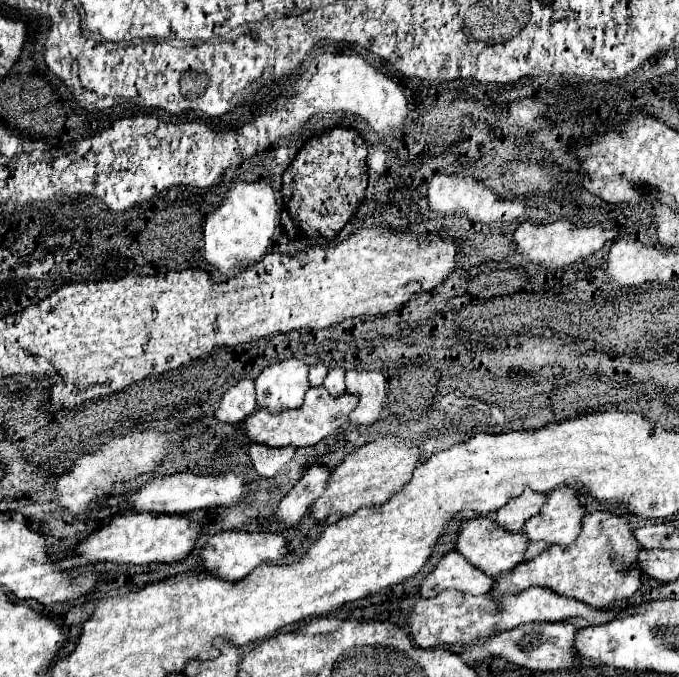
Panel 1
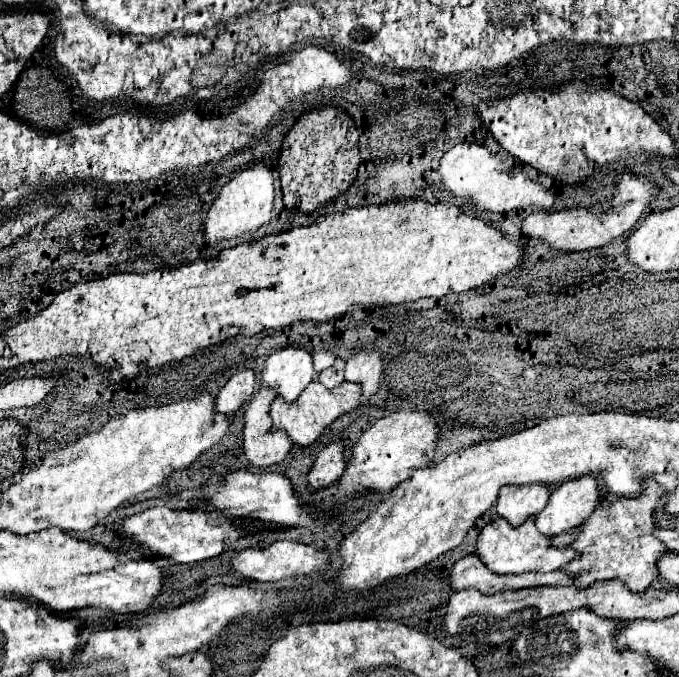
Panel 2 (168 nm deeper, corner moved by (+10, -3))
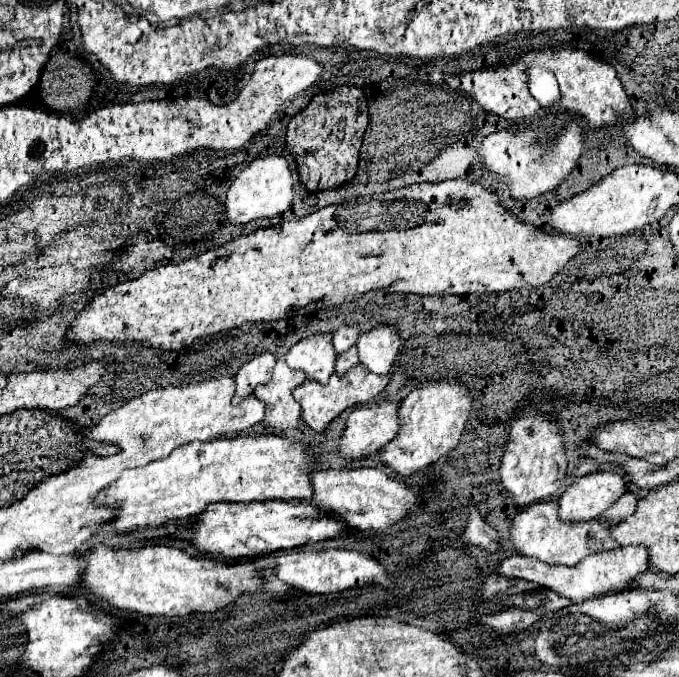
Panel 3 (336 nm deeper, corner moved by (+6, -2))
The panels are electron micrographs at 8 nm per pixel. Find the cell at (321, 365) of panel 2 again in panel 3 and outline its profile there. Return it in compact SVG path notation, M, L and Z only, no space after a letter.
M342 325L336 333L334 333L334 347L336 347L336 353L344 353L348 351L352 345L356 345L360 337L360 327L358 325Z

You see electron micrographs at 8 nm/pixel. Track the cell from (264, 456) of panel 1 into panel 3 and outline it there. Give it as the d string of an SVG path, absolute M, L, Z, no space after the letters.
M284 357L278 359L274 367L274 375L268 383L262 383L256 387L254 395L266 403L266 427L284 431L292 429L300 423L300 403L292 397L292 391L306 381L304 371L290 369L284 361Z

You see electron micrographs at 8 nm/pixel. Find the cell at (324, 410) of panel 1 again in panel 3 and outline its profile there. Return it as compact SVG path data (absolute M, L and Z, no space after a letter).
M356 365L352 367L348 373L340 375L332 375L330 381L326 385L320 385L314 379L308 379L306 383L302 383L296 391L294 391L294 399L302 405L302 419L318 433L322 433L328 423L338 417L342 411L346 411L348 407L356 407L356 405L364 405L370 399L374 399L380 391L384 391L384 387L388 385L392 377L392 371L388 375L376 375L370 373L364 365Z

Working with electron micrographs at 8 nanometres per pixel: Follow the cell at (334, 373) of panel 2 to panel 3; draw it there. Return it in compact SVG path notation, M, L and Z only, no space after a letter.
M350 347L346 353L342 353L340 357L338 357L338 361L336 361L336 373L338 375L344 375L348 369L352 369L352 367L356 367L360 363L360 359L358 359L358 351L356 351L356 347Z

